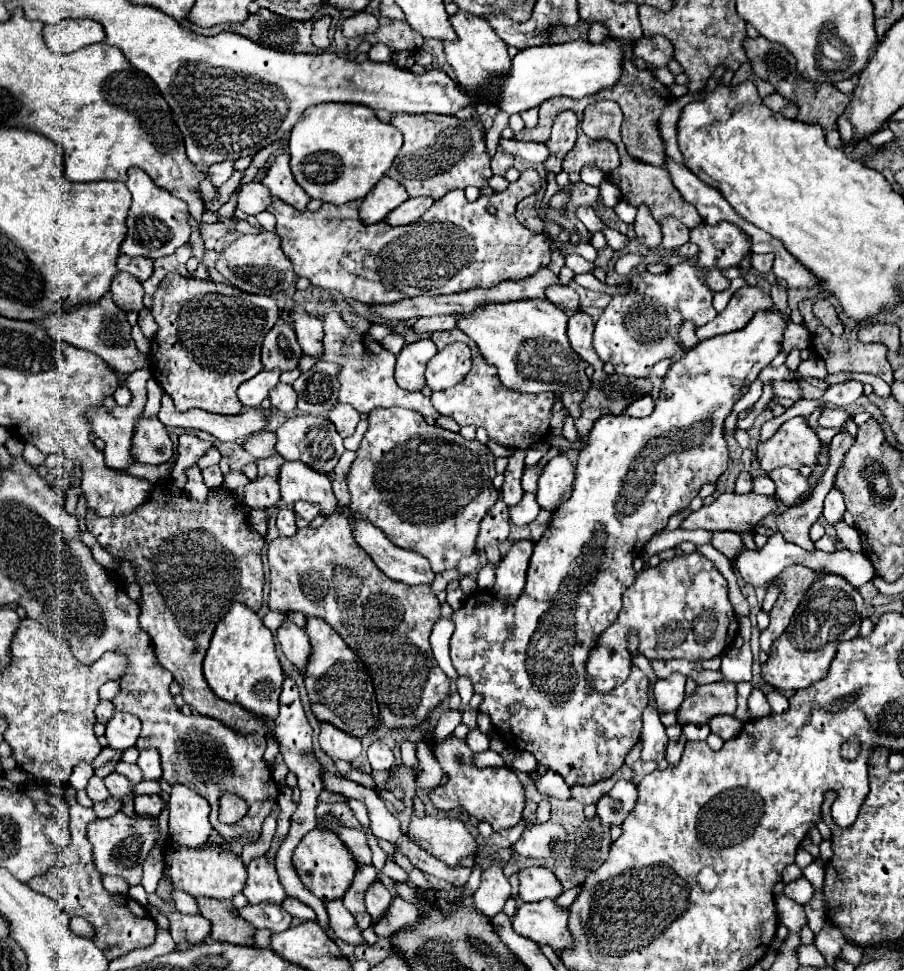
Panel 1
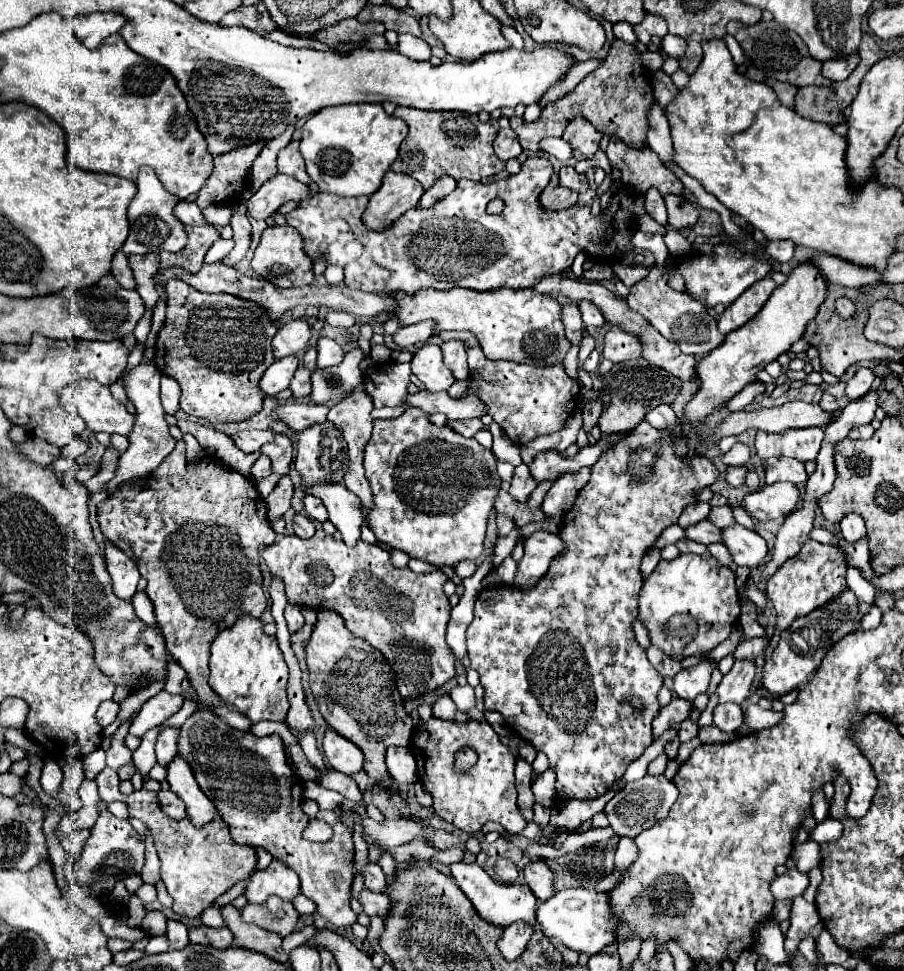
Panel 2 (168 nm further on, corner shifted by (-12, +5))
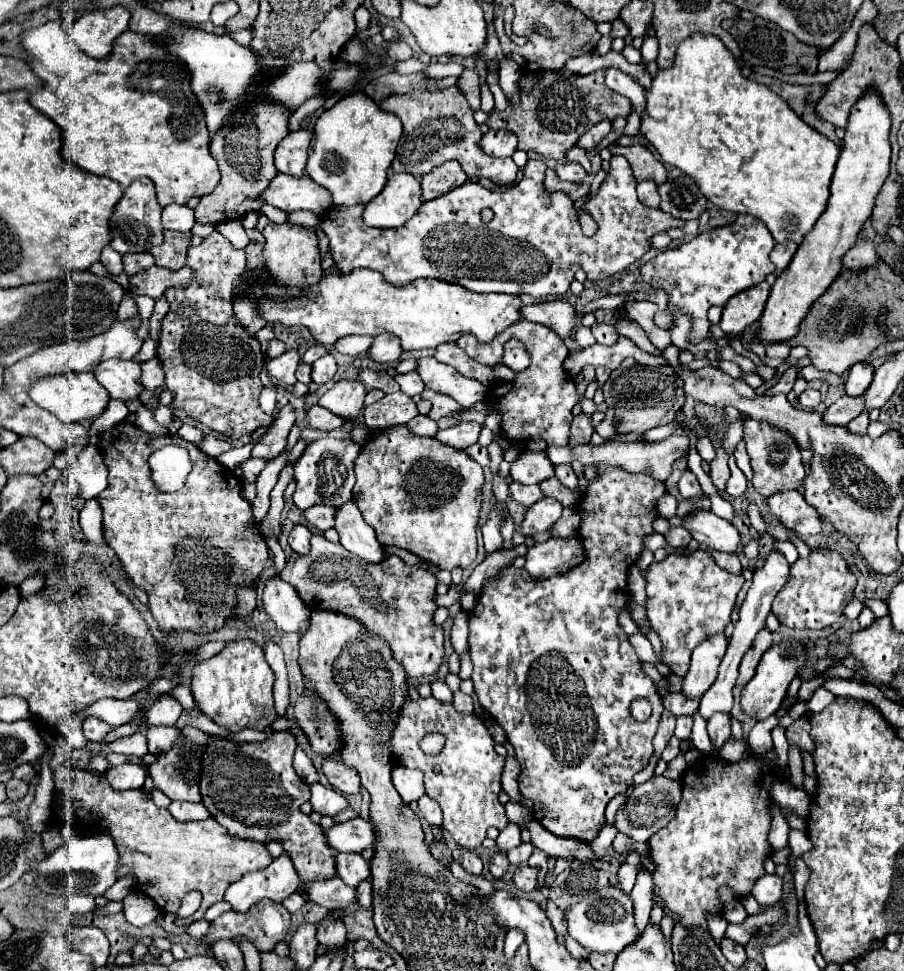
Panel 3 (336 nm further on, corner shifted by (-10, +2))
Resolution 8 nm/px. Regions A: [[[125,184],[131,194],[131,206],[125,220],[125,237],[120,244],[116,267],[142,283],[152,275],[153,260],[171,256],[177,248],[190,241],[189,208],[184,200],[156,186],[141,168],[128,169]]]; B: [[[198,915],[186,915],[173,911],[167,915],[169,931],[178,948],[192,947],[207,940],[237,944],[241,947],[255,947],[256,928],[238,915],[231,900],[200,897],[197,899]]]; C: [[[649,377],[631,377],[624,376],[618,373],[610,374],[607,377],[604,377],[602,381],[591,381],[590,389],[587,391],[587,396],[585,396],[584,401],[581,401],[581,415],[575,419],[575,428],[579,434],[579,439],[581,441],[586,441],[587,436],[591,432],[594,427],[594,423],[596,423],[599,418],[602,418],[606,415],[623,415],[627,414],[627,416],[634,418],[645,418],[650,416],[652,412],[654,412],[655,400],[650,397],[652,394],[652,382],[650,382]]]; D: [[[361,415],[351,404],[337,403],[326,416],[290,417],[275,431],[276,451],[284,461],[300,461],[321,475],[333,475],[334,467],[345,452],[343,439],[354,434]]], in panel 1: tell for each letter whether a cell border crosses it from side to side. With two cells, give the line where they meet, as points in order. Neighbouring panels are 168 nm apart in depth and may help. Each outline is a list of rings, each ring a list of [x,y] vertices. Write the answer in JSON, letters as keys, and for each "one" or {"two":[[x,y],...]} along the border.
{"A":{"two":[[119,253],[132,256],[140,255],[149,257],[152,260]]},"B":{"two":[[199,912],[210,924],[210,939]]},"C":{"two":[[649,395],[634,400],[626,408],[625,413]]},"D":{"two":[[326,415],[327,419],[343,438]]}}

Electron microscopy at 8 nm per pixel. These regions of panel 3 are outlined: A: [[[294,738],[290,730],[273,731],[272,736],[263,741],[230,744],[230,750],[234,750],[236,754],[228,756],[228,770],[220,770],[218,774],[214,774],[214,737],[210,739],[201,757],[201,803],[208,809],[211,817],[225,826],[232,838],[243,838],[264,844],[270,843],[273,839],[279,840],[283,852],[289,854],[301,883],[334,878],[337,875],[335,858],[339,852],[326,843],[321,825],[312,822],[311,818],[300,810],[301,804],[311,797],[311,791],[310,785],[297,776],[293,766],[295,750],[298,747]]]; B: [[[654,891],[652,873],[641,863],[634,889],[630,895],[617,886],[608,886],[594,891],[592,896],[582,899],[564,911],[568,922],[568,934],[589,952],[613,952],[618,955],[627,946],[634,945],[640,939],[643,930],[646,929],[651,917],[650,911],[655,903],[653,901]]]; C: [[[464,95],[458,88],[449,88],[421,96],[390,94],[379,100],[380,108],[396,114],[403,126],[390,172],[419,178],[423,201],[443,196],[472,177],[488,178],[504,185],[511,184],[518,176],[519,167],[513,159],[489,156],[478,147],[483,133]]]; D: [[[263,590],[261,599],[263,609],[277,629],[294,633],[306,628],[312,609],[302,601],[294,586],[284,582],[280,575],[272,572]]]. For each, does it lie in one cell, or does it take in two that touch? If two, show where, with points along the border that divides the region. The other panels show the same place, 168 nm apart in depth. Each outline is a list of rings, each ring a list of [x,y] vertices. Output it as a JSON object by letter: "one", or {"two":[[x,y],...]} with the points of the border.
{"A":"one","B":{"two":[[630,895],[635,924],[641,932]]},"C":{"two":[[419,178],[446,160],[456,160],[461,165],[468,179]]},"D":"one"}

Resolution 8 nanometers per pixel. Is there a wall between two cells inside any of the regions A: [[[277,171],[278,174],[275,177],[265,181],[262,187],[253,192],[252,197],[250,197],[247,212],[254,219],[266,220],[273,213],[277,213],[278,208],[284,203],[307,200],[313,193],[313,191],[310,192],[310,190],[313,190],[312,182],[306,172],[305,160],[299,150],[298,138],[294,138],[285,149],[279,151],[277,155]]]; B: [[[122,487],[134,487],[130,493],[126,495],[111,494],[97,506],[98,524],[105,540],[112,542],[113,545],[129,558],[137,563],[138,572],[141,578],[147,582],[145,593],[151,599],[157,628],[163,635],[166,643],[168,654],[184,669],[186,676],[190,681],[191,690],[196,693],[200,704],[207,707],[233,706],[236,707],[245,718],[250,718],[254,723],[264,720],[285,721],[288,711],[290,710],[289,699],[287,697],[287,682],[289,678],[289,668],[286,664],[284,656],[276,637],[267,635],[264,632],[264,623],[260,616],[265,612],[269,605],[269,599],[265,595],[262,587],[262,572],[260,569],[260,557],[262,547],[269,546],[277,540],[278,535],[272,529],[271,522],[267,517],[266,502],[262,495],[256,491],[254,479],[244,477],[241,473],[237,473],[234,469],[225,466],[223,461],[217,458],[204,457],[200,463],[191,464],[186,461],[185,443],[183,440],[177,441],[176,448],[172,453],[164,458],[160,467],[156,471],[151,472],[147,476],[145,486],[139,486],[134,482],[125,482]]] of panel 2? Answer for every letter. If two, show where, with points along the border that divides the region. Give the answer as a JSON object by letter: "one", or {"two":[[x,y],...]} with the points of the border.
{"A":{"two":[[278,174],[289,174],[304,185],[311,186]]},"B":{"two":[[259,618],[249,613],[242,614],[211,641],[207,682],[224,704]]}}

